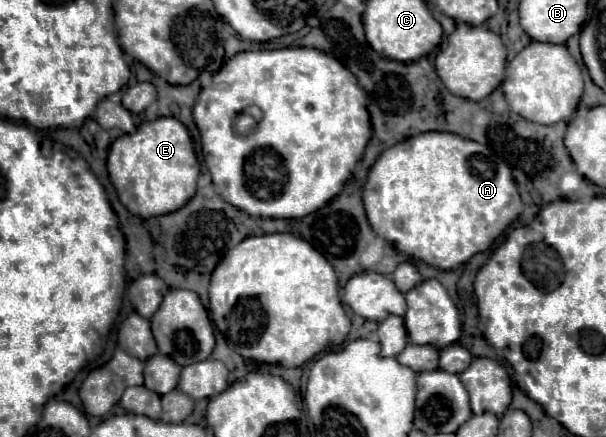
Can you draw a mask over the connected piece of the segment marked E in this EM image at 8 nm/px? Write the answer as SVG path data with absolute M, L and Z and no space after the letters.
M156 118L144 122L134 134L118 136L110 146L106 166L120 202L132 214L142 218L182 208L196 194L196 182L200 176L190 134L176 118Z

